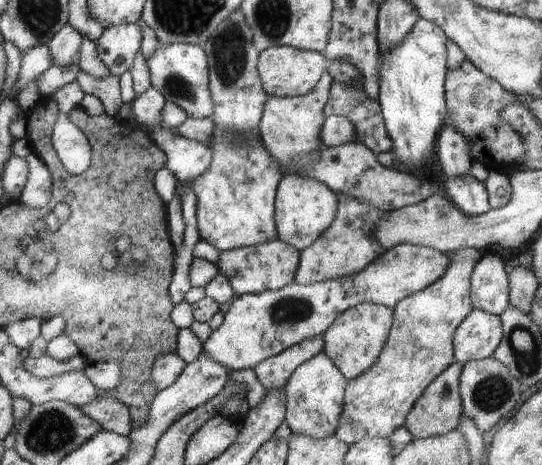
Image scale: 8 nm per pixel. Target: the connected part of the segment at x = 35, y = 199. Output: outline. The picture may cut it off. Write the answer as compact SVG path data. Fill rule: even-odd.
M37 153L31 154L26 160L30 165L30 174L19 202L33 209L47 207L54 192L52 171Z

